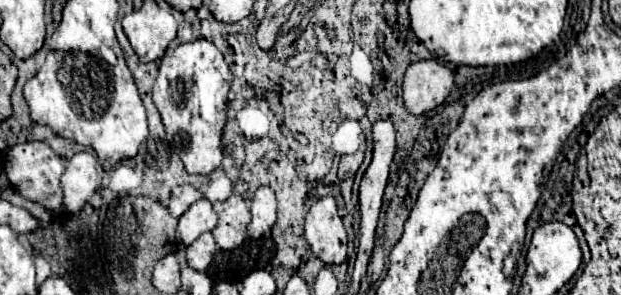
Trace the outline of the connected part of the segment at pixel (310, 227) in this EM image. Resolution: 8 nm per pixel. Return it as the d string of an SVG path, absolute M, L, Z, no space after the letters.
M321 197L311 205L305 217L305 239L325 265L339 265L347 259L347 233L333 197Z

